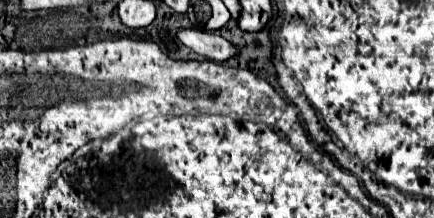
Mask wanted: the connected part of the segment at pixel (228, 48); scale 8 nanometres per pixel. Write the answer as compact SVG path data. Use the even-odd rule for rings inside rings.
M179 28L177 40L193 52L215 62L223 62L231 56L237 56L237 46L221 38L217 32L209 32L203 28Z

